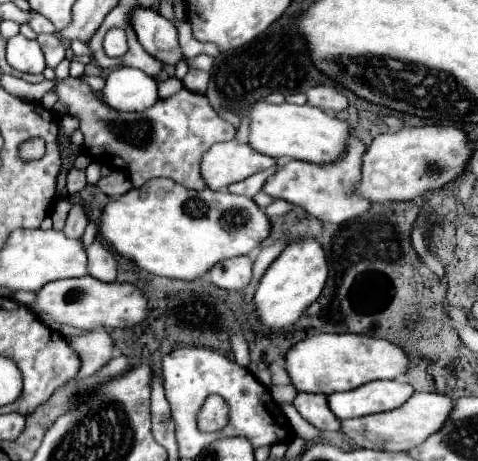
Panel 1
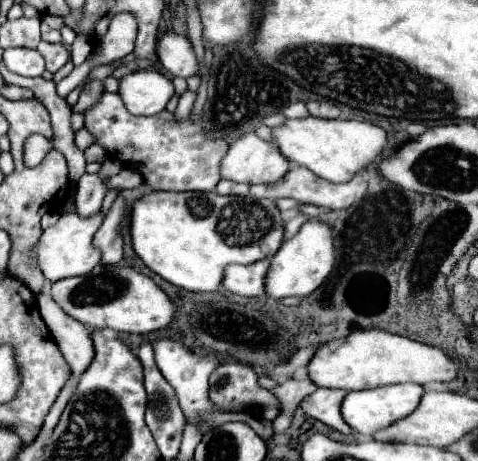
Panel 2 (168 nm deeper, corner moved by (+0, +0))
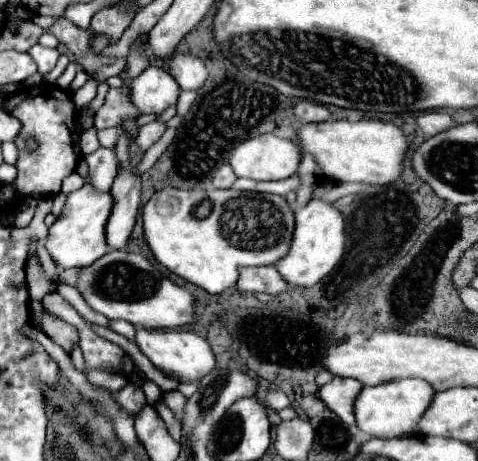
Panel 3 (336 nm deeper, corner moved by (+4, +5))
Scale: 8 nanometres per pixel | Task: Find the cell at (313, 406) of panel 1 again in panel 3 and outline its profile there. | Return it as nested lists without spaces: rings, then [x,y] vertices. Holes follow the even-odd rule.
[[[334,378],[332,382],[324,384],[318,390],[318,398],[326,404],[328,410],[332,410],[344,422],[344,426],[350,426],[354,424],[352,404],[360,388],[362,388],[362,382],[354,378]]]

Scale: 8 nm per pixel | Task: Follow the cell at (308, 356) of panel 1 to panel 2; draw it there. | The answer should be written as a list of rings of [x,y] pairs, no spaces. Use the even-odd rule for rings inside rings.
[[[358,329],[352,331],[348,337],[332,339],[324,343],[308,365],[310,379],[318,387],[330,389],[374,389],[394,383],[444,383],[458,377],[460,367],[438,347],[412,341],[402,335],[394,335],[380,329]]]

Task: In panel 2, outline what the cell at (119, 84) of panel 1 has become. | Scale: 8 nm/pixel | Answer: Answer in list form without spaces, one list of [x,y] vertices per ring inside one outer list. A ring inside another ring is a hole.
[[[140,69],[140,71],[128,73],[126,77],[122,77],[120,95],[122,95],[124,105],[128,107],[128,111],[132,111],[132,115],[156,115],[156,113],[166,109],[166,103],[174,95],[174,85],[172,85],[172,81],[166,75],[162,75],[158,71]]]

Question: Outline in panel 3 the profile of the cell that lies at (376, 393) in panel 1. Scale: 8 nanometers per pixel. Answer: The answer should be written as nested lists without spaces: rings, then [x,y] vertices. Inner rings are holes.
[[[394,380],[380,386],[364,386],[354,402],[356,424],[374,438],[402,438],[416,432],[416,422],[432,402],[434,388],[424,380]]]

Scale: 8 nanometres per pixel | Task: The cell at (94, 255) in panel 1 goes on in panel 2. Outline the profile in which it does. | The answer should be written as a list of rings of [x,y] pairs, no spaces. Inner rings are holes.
[[[118,195],[116,201],[112,203],[102,227],[94,235],[94,245],[102,251],[102,263],[116,265],[122,259],[124,239],[120,235],[120,229],[122,229],[124,217],[126,217],[126,199]]]

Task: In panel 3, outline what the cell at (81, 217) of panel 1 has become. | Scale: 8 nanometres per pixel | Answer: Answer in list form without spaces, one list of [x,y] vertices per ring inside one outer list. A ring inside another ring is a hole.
[[[100,146],[96,152],[84,158],[88,162],[88,184],[96,192],[108,192],[118,174],[118,160],[114,150]]]

